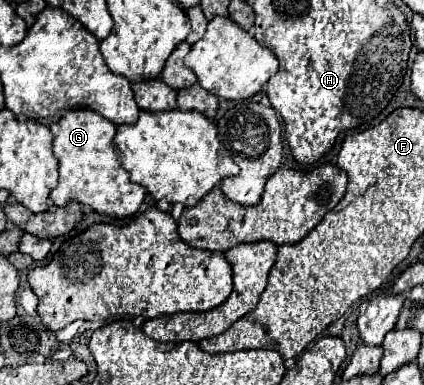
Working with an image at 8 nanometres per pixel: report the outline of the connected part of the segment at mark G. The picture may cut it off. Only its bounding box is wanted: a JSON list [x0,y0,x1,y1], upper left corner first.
[51,109,147,219]

